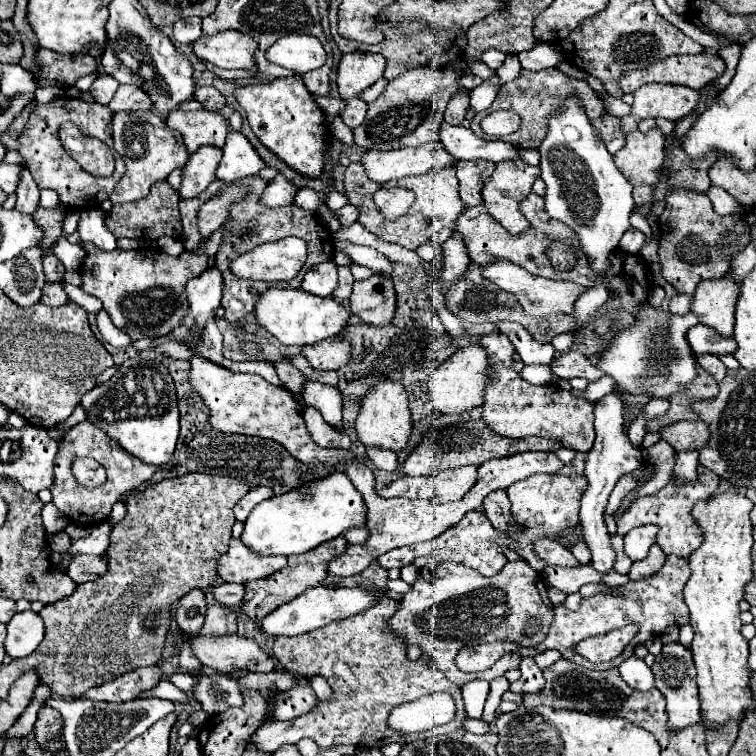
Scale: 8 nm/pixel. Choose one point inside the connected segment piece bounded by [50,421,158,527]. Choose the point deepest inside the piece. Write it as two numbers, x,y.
125,473

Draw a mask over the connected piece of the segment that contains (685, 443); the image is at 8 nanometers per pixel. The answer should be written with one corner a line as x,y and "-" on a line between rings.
700,419
698,421
680,421
674,425
668,425
660,431
660,435
676,451
700,451
710,439
708,425
702,423

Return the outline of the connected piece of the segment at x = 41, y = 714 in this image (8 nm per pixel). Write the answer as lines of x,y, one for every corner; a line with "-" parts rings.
42,707
38,711
38,721
36,721
36,741
44,751
64,751
64,743
56,743
54,737
58,733
62,733
64,721
60,719
60,713
50,709
50,707

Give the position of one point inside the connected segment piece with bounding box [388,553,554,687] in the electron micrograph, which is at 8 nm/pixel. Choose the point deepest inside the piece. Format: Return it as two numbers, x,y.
450,606

